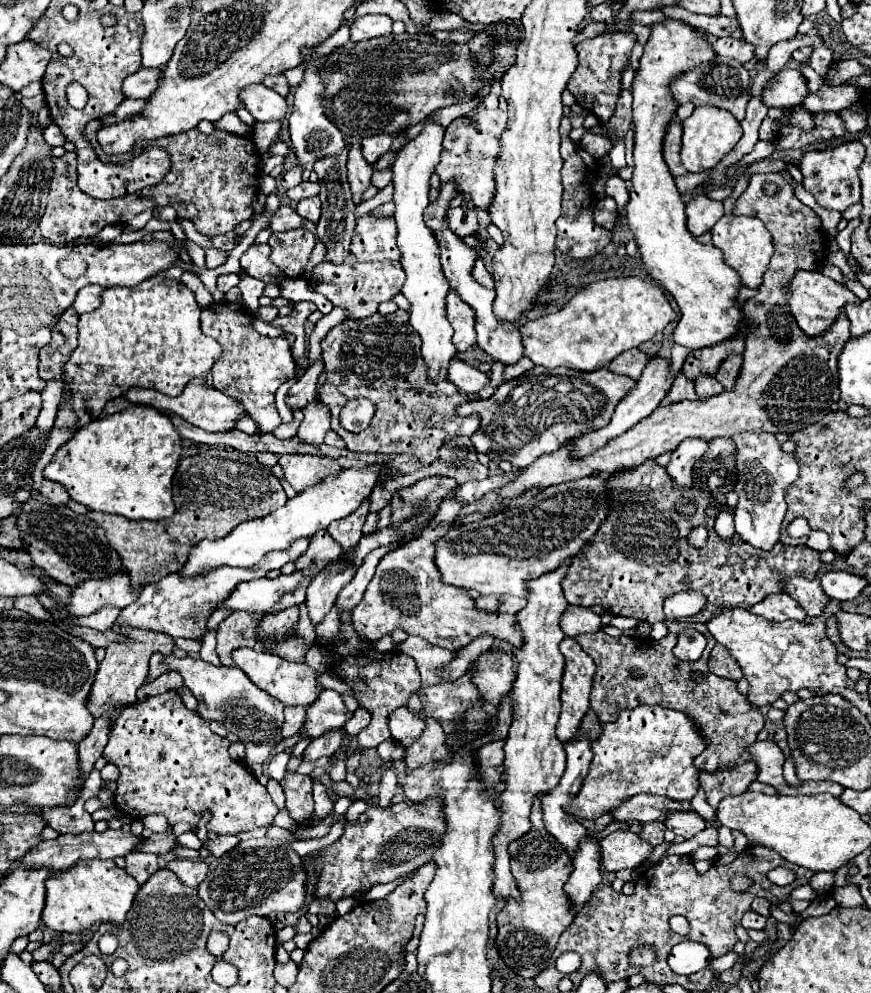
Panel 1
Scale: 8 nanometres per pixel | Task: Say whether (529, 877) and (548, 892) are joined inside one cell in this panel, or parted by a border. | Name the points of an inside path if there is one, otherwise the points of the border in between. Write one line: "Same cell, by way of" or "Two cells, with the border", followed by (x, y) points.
Same cell, by way of (535, 889)

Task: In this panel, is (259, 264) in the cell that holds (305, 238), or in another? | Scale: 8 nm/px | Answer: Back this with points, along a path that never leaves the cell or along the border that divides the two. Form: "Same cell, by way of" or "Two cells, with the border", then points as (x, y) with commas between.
Two cells, with the border (268, 244), (271, 248), (271, 254), (269, 255), (269, 259), (281, 270), (281, 273), (285, 274), (285, 277)

